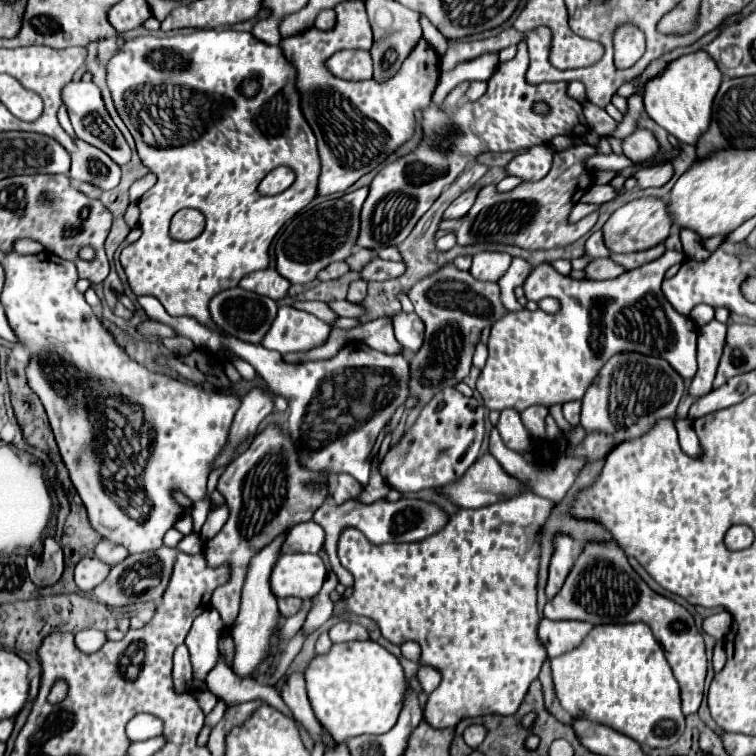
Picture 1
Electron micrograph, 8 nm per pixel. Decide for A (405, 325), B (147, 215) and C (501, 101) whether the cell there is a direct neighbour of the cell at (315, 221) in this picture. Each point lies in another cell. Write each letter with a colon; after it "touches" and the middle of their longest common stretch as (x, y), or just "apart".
A: apart
B: touches (290, 219)
C: touches (360, 220)

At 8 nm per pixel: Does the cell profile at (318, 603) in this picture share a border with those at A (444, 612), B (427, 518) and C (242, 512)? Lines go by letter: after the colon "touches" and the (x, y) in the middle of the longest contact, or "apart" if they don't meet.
A: touches (331, 611)
B: touches (337, 576)
C: apart

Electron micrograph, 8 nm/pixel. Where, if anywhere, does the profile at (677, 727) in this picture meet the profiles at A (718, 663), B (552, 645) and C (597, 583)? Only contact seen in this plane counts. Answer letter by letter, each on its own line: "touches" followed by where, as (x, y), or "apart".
A: apart
B: touches (576, 646)
C: touches (664, 654)

